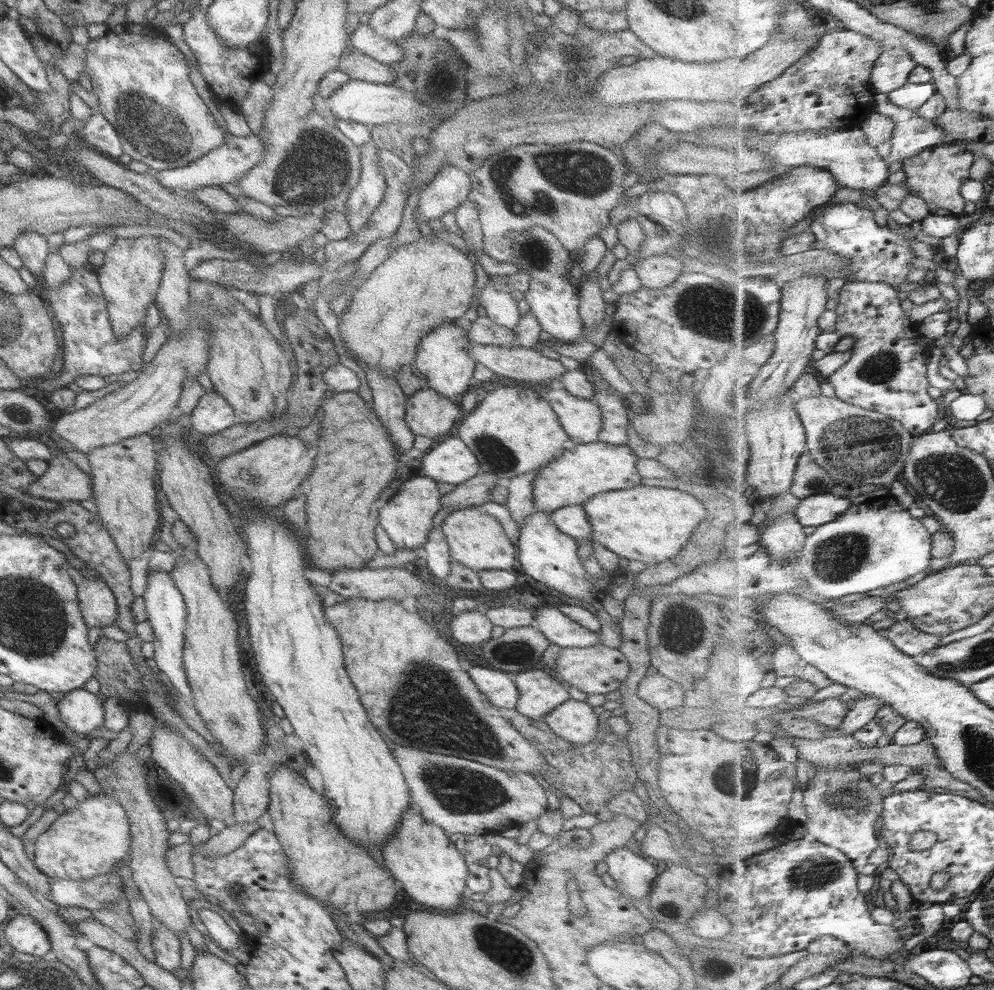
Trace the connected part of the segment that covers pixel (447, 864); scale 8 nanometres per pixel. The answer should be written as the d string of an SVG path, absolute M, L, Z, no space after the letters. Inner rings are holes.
M412 806L401 815L398 828L381 846L381 852L388 873L403 884L402 890L413 902L426 906L427 910L453 912L459 906L461 896L467 894L464 882L468 870L463 857L451 844L448 835L423 820Z

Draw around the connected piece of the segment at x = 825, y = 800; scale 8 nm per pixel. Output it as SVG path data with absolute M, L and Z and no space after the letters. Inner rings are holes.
M850 762L839 768L813 766L807 790L803 794L803 804L807 814L805 828L809 837L845 852L860 873L861 866L869 864L873 850L884 844L881 837L875 834L875 828L877 820L882 817L887 792L878 790L877 785L868 781L869 776L858 772L859 765Z

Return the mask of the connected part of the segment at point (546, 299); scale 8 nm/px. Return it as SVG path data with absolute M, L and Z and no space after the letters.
M533 226L515 234L511 243L518 271L529 274L528 288L524 293L524 302L543 332L551 334L552 341L569 344L580 340L583 326L578 315L578 293L569 283L567 264L573 261L549 232Z

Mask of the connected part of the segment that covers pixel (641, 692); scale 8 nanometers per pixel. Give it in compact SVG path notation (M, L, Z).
M653 673L639 681L636 693L643 702L662 712L681 705L684 691L675 681Z

